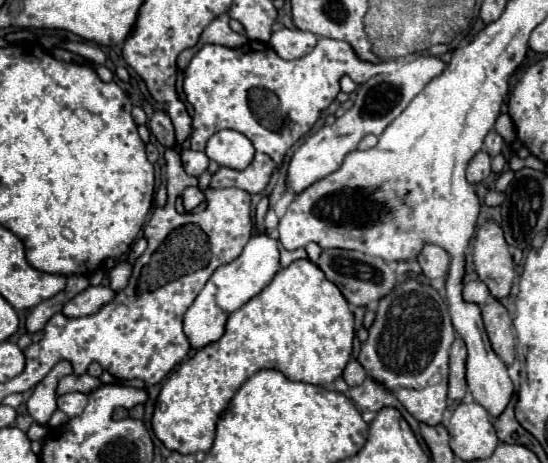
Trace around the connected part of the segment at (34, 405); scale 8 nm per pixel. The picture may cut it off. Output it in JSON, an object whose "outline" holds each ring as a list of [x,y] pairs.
{"outline":[[[61,360],[59,364],[55,364],[55,368],[35,386],[31,398],[27,400],[27,410],[31,414],[31,418],[37,424],[47,424],[51,414],[57,410],[57,382],[65,376],[71,374],[71,364]]]}

